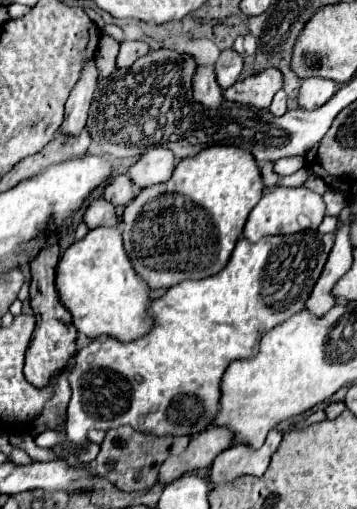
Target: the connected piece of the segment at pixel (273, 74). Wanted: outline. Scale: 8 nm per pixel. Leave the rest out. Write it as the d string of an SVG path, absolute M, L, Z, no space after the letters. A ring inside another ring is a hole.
M274 67L262 71L260 75L246 77L238 83L234 83L228 89L222 89L224 99L254 105L258 109L268 109L272 103L272 97L282 89L282 73Z

